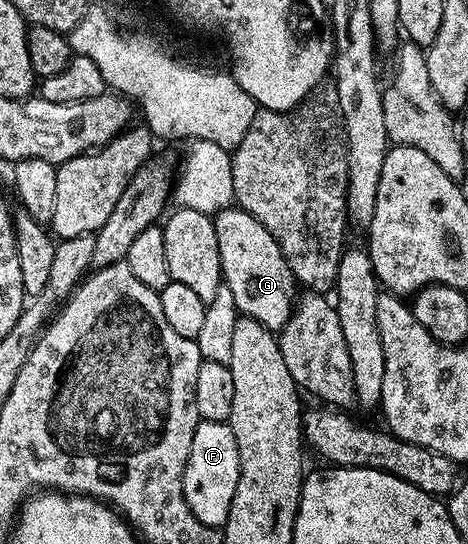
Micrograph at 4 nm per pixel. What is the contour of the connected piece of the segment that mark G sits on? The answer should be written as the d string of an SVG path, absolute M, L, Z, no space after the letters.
M240 207L222 209L213 217L213 226L215 239L219 239L221 280L231 287L238 314L263 323L263 327L268 329L281 330L293 313L295 282L283 251L279 251L279 243L275 243L271 231L267 231L259 219Z

